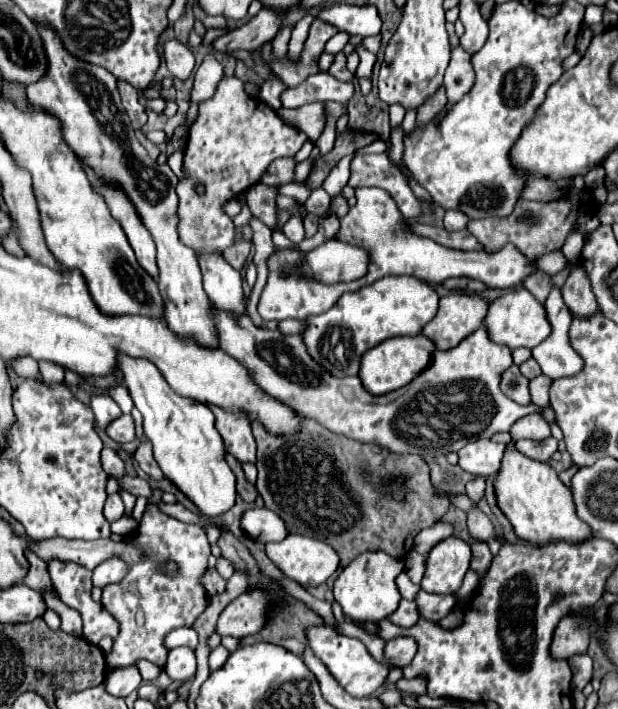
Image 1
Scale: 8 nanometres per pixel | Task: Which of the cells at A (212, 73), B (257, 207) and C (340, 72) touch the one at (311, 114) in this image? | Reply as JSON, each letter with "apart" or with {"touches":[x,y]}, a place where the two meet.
{"A":"apart","B":"apart","C":"apart"}

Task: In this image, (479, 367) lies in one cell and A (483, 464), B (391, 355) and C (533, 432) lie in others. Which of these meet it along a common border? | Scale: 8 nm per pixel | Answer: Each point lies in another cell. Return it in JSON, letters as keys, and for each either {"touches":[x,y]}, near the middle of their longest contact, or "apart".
{"A":{"touches":[473,440]},"B":{"touches":[396,388]},"C":{"touches":[523,416]}}

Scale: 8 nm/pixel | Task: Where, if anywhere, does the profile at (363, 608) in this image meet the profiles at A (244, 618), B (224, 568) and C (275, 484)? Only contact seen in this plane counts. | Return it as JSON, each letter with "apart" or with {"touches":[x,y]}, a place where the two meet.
{"A":"apart","B":"apart","C":{"touches":[375,551]}}

